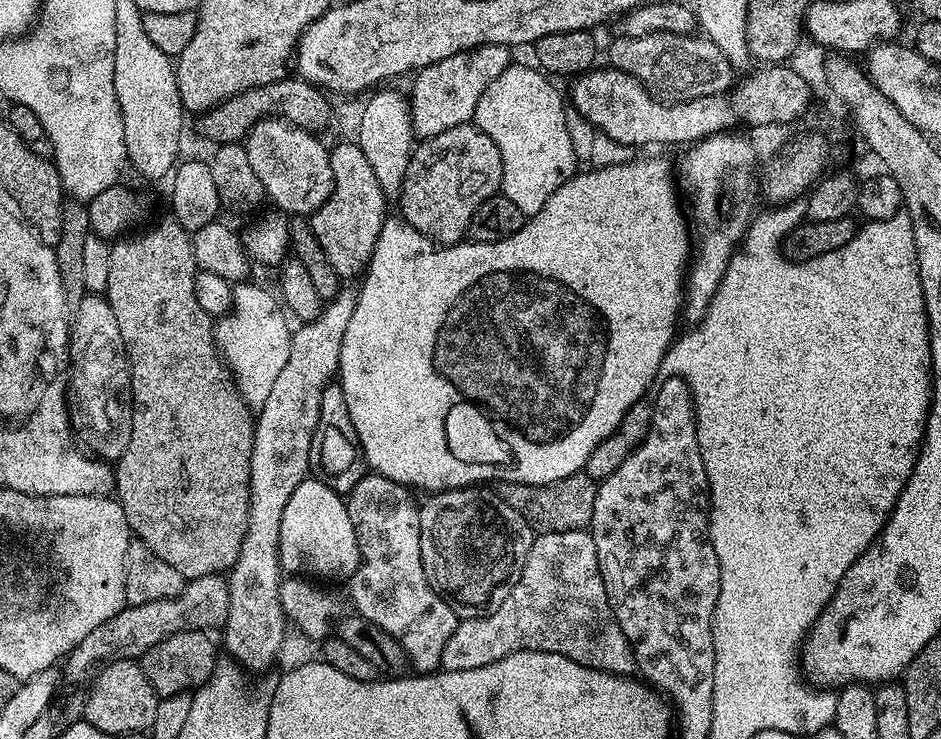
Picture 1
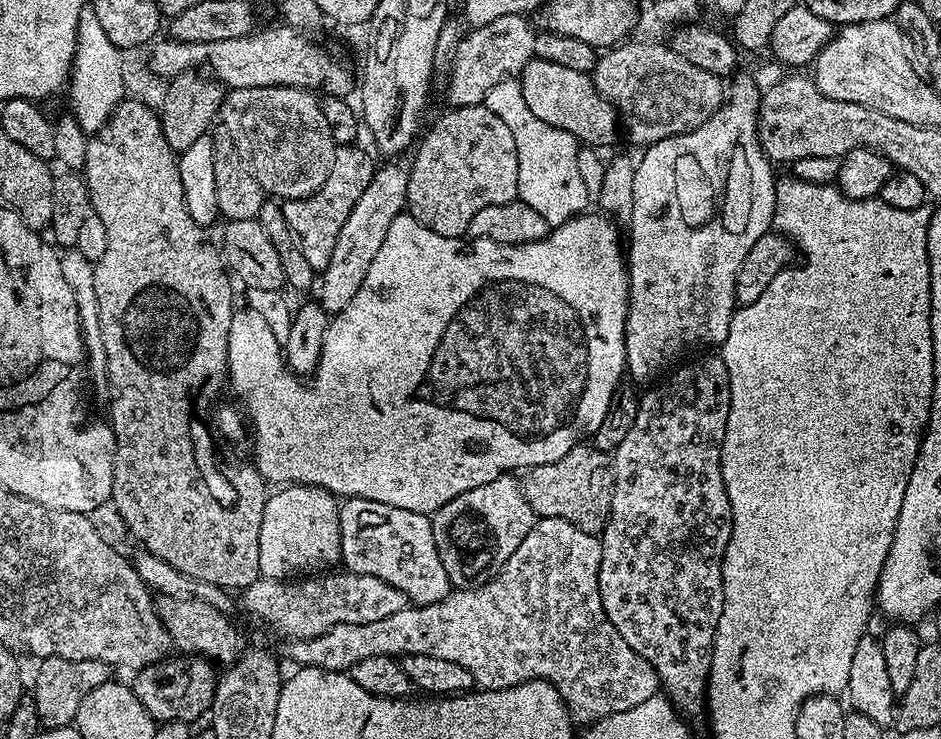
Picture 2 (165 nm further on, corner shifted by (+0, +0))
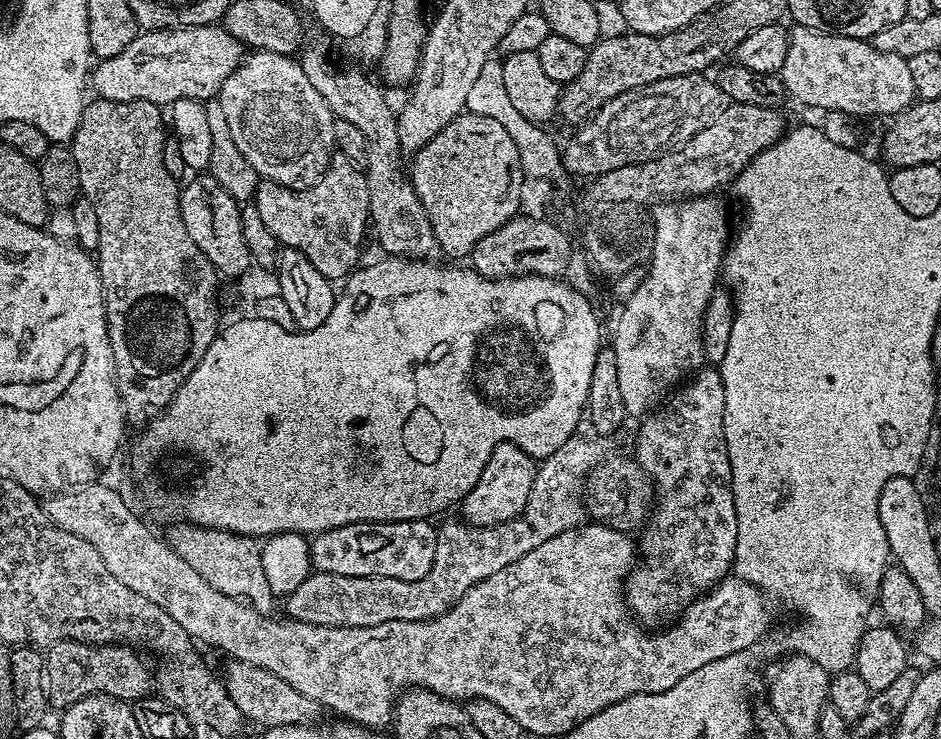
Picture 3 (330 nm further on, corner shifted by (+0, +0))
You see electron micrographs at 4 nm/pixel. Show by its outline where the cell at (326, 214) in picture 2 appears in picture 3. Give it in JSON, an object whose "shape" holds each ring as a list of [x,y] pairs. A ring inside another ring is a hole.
{"shape":[[[338,150],[333,151],[328,168],[309,188],[287,188],[273,180],[261,179],[260,185],[256,187],[254,203],[258,206],[262,223],[270,229],[270,234],[274,234],[277,242],[283,247],[306,254],[314,270],[318,270],[318,274],[322,274],[327,280],[343,281],[357,267],[356,259],[364,244],[364,231],[368,232],[370,228],[368,177]]]}

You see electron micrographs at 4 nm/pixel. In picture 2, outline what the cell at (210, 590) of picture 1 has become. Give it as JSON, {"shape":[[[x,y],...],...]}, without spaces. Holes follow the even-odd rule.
{"shape":[[[332,570],[327,574],[293,580],[261,578],[243,589],[239,596],[241,606],[254,619],[269,624],[278,635],[292,640],[321,636],[330,630],[330,626],[379,622],[381,618],[390,618],[390,614],[398,614],[398,610],[410,604],[400,590],[394,590],[394,586],[382,582],[382,578],[347,570]]]}

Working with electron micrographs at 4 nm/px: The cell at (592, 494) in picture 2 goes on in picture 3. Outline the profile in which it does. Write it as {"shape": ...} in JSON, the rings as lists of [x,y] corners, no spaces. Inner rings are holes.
{"shape":[[[635,459],[608,460],[597,463],[589,472],[582,497],[587,515],[595,523],[605,524],[619,532],[636,534],[643,529],[653,507],[654,493],[648,476]]]}

